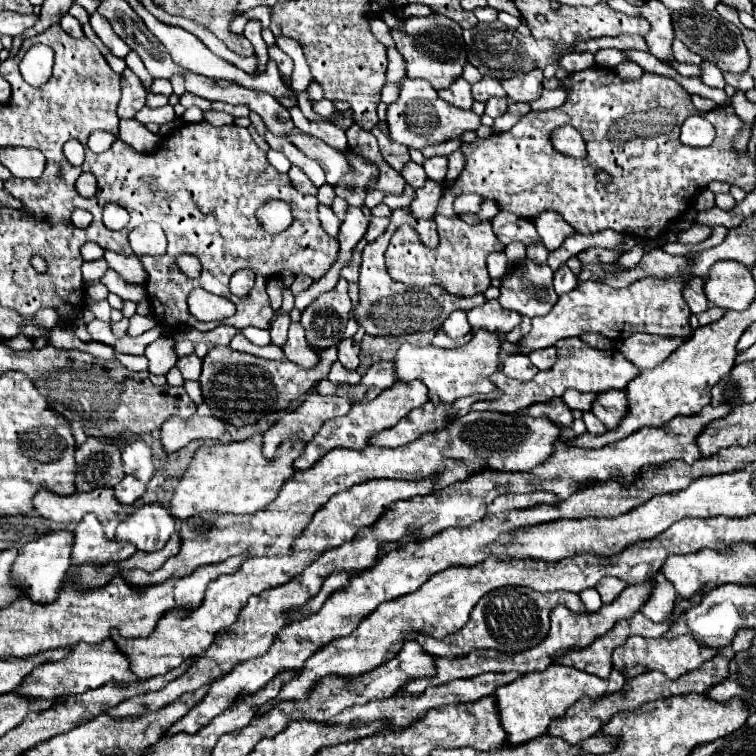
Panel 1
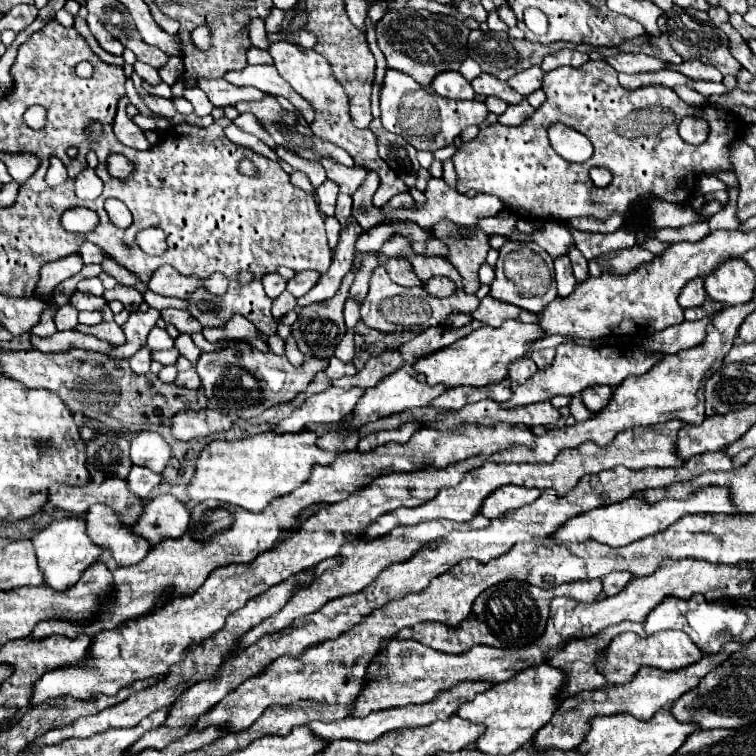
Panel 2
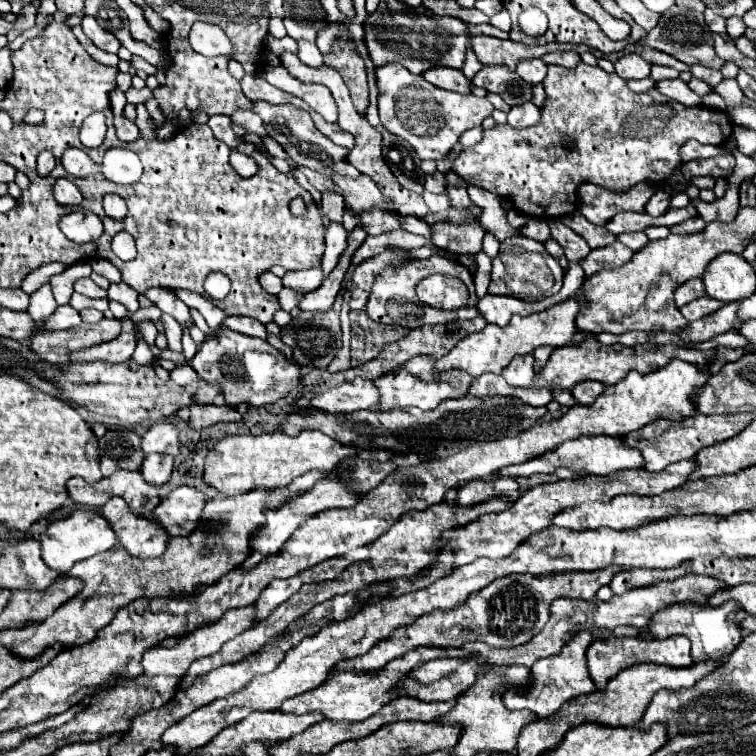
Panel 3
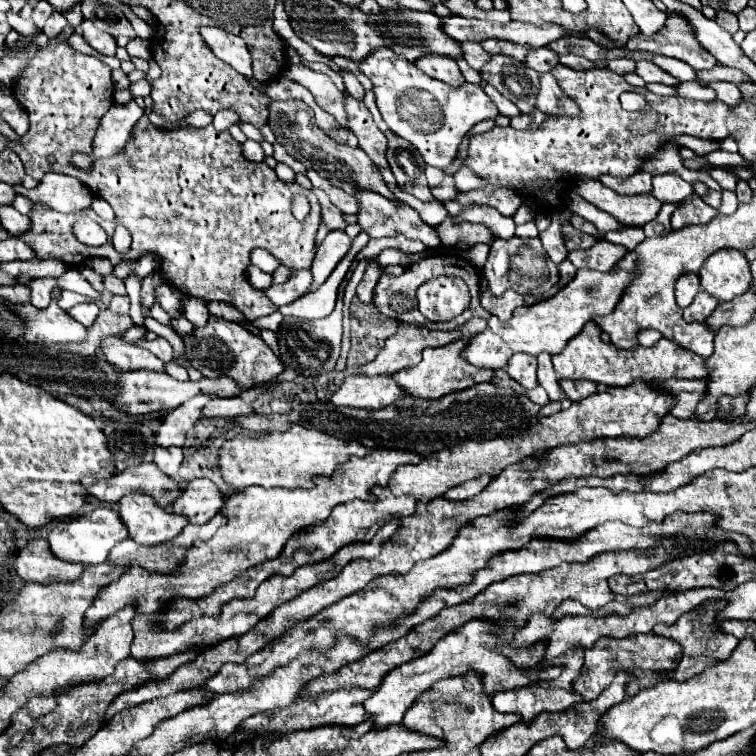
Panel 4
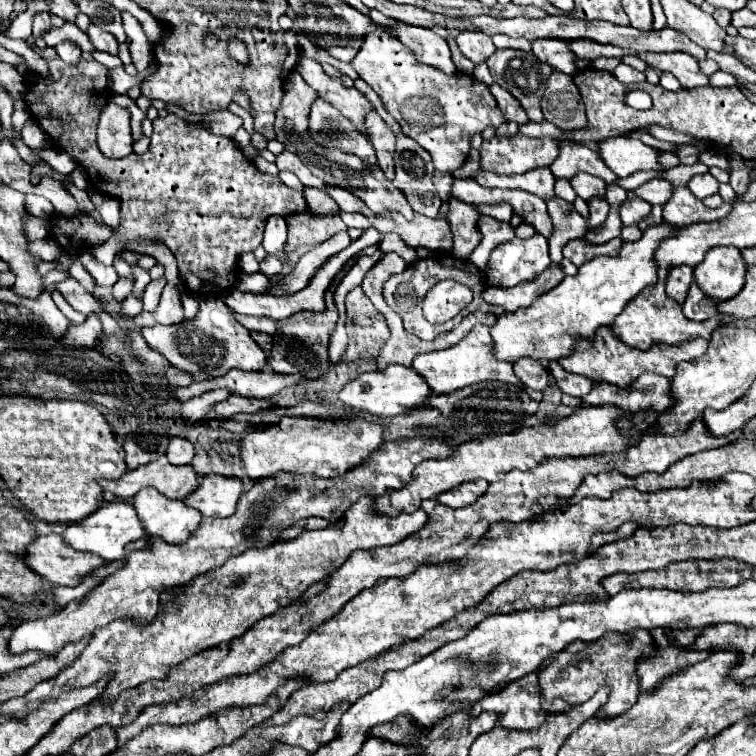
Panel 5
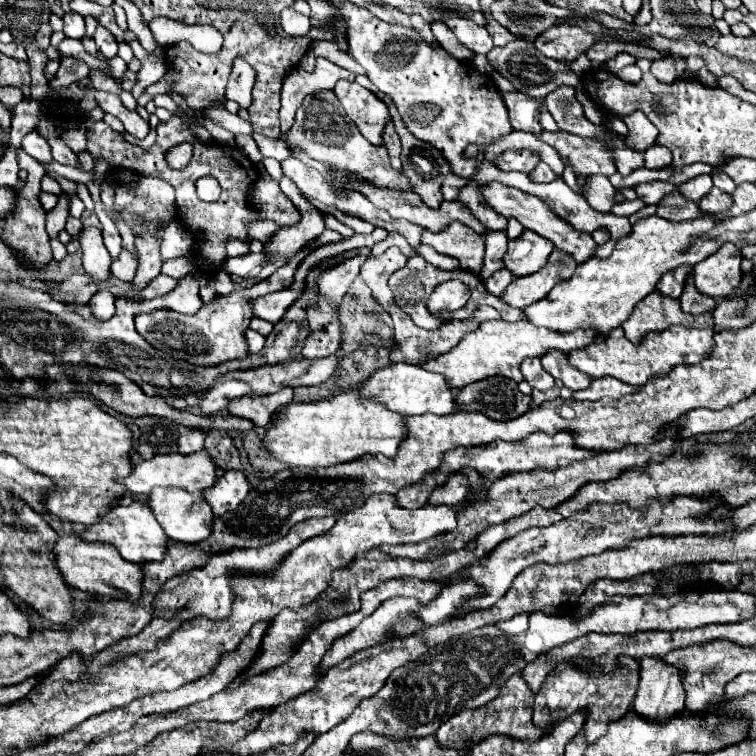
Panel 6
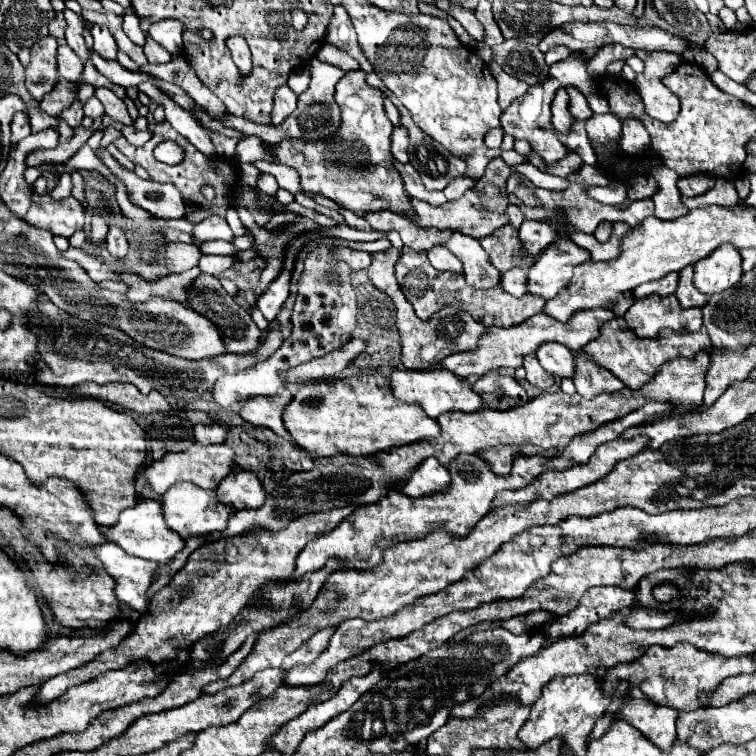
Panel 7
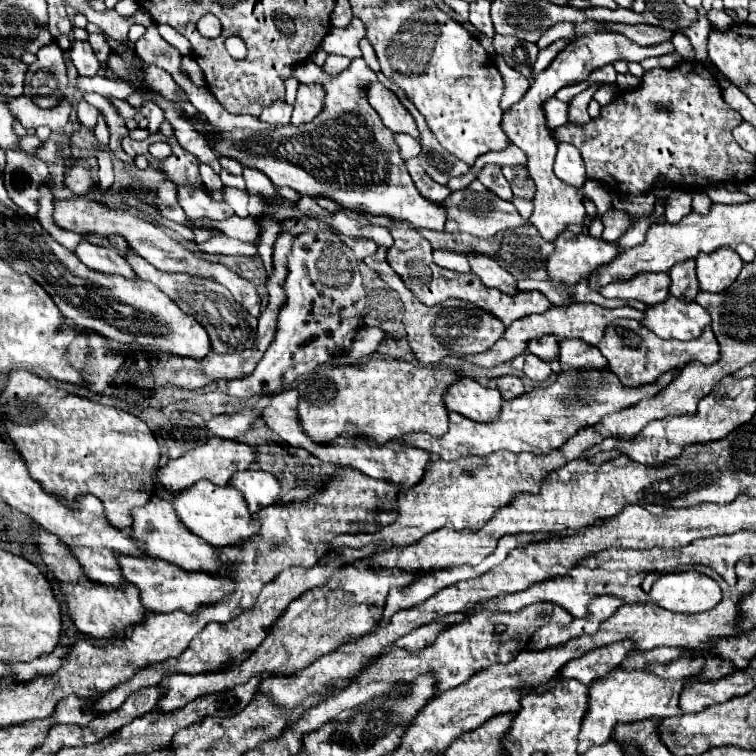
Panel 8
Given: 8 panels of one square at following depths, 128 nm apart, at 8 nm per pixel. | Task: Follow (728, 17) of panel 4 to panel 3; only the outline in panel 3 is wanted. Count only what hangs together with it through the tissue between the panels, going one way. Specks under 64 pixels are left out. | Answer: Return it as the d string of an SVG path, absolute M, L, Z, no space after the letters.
M728 18L726 20L726 32L728 32L728 36L738 38L738 36L744 34L744 30L746 30L746 26L744 26L742 18Z

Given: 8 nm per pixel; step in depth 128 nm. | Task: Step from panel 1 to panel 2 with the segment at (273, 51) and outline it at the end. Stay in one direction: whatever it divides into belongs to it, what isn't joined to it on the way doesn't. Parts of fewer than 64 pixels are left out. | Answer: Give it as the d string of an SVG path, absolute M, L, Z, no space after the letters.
M280 40L274 42L268 50L274 58L274 66L278 68L278 72L282 74L282 78L306 100L312 102L314 110L316 110L316 120L310 124L312 132L336 146L342 146L356 162L356 166L362 166L366 170L372 170L378 174L380 178L380 186L374 194L374 206L384 206L390 202L392 196L408 192L408 186L398 180L398 176L388 168L388 164L384 164L384 160L378 156L378 146L376 146L376 136L372 130L358 130L350 116L348 116L348 98L344 92L344 86L332 76L332 66L324 60L324 56L320 56L314 50L300 50L294 44Z

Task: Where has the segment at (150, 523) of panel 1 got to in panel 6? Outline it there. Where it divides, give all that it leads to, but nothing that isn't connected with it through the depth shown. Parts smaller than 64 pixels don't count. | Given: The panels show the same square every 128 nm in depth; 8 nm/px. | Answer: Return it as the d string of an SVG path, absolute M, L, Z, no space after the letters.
M226 470L216 480L214 488L208 488L202 496L212 506L212 512L216 516L222 516L228 510L236 510L246 500L248 490L252 490L252 486L250 486L244 472Z

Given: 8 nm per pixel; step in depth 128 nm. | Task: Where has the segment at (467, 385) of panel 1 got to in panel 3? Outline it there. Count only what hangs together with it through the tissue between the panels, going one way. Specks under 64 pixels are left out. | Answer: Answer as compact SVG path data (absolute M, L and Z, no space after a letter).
M572 296L560 304L554 304L544 312L534 312L532 316L522 316L522 318L512 316L508 326L504 328L496 324L488 324L482 332L470 334L464 340L460 340L456 348L452 348L446 356L442 356L436 362L436 370L444 372L444 370L458 368L468 372L472 378L478 378L480 374L486 374L486 372L500 374L516 354L532 354L538 346L552 346L552 348L566 346L570 344L572 336L578 332L576 314L580 312L580 308L582 308L582 302L578 300L578 296Z

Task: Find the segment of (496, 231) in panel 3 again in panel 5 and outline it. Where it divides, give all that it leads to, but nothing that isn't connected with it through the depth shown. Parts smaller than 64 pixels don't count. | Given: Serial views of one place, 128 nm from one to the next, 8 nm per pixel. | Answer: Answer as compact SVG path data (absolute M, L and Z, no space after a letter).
M450 198L450 226L454 234L454 250L452 256L458 260L468 260L472 250L480 244L482 234L478 224L472 220L472 204L464 204L462 200Z

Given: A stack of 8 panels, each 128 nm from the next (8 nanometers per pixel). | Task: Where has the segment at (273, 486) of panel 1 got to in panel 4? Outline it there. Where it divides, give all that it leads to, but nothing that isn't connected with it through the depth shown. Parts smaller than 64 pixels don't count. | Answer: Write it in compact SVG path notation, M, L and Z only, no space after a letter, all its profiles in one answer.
M293 424L284 432L262 433L258 438L236 436L220 448L220 470L228 484L242 490L248 486L312 488L316 476L332 476L336 466L346 464L350 456L364 456L368 448L358 442L348 444L336 435Z

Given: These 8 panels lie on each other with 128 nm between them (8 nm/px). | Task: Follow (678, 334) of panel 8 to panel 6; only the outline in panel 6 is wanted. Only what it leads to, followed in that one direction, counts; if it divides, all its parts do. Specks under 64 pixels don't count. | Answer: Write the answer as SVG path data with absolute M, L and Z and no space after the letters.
M654 292L636 304L632 316L622 324L626 338L638 344L646 332L664 330L674 324L688 328L712 328L712 316L688 316L682 312L680 302Z

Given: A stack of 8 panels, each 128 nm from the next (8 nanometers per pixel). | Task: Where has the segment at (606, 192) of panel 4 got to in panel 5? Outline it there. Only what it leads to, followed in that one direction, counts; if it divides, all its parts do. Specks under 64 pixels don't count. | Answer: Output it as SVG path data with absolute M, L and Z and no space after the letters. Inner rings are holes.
M578 174L570 180L570 184L576 190L576 194L584 200L590 200L592 196L604 196L604 188L606 188L606 184L600 178L594 178L590 174ZM632 198L632 200L626 200L626 202L622 204L622 208L620 208L620 218L622 218L624 226L636 224L636 222L640 222L644 216L648 216L650 210L652 210L652 206L650 206L646 200L642 200L642 198Z

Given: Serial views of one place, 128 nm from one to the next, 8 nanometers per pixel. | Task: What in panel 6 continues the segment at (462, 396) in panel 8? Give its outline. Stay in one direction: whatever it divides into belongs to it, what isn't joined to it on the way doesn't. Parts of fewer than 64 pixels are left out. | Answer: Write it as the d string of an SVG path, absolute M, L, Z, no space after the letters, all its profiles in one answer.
M390 364L386 368L376 370L364 384L360 384L360 396L368 396L380 400L386 408L400 412L404 416L414 414L452 414L456 412L456 392L448 386L444 376L432 374L420 366L412 364Z

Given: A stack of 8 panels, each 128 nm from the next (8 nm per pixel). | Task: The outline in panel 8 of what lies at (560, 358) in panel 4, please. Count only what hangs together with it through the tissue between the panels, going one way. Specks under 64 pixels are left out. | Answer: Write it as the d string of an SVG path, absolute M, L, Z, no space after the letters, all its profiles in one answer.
M614 320L612 324L608 324L604 338L598 342L598 350L606 356L612 372L618 374L624 386L652 384L660 374L680 368L688 362L712 364L720 360L720 344L710 326L704 328L704 332L698 338L690 342L680 342L680 340L662 340L654 332L648 332L648 328L642 328L642 324L636 320Z

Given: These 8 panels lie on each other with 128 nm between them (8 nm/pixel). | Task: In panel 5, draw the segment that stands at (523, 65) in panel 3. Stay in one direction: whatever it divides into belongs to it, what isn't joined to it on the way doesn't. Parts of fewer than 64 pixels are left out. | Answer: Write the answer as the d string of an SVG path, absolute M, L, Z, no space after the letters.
M544 38L544 40L534 40L532 42L532 52L540 62L548 62L556 70L564 74L576 72L576 56L570 50L568 40L560 38Z

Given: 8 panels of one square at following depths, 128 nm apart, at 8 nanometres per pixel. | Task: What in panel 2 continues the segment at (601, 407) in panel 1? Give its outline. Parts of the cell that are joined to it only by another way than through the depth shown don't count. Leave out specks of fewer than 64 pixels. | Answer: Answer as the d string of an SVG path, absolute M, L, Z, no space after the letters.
M596 386L596 388L586 388L584 392L580 392L580 398L584 402L584 406L590 412L598 412L600 408L604 408L608 404L612 396L612 388L604 388L604 386Z

